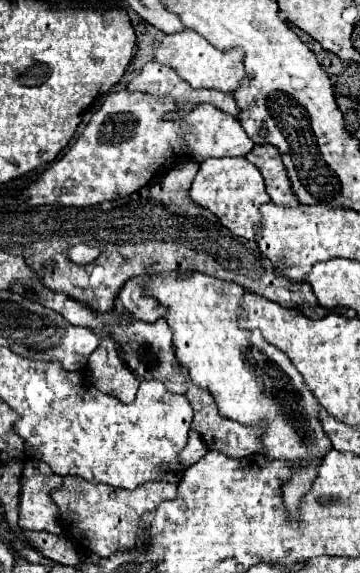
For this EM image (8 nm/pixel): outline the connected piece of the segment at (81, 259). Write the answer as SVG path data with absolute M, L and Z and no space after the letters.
M73 246L67 250L67 256L77 264L87 264L87 262L91 262L91 258L95 260L99 256L99 250L89 248L89 246Z

